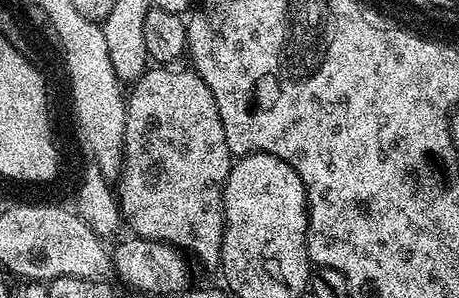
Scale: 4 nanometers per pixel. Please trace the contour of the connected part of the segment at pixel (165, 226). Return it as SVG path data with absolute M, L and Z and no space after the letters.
M183 66L148 67L126 93L123 171L117 181L119 215L136 237L171 244L188 257L196 256L205 267L218 269L223 245L223 187L233 157L225 142L225 126L221 126L213 90L205 86L194 67L179 67Z

